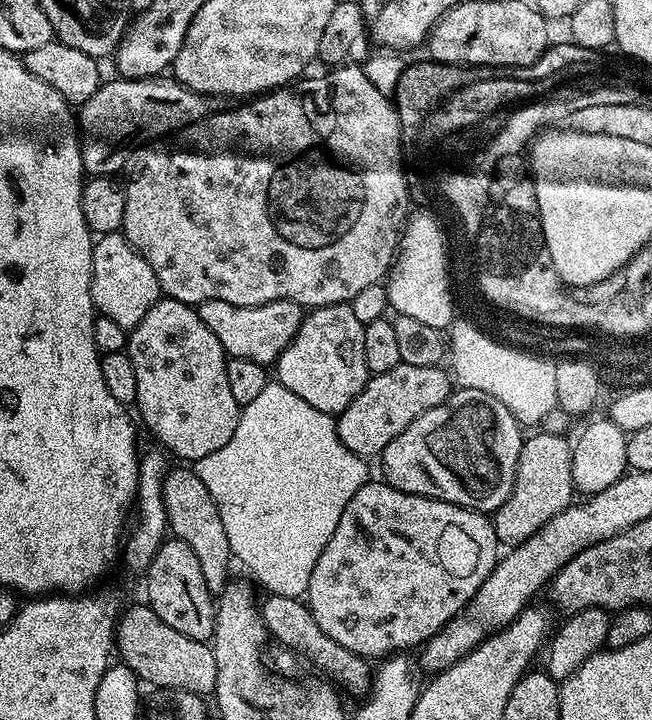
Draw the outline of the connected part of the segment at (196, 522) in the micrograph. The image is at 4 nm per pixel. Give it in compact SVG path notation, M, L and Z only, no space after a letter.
M173 467L164 480L168 527L175 539L186 542L186 546L194 550L198 566L202 569L202 579L213 594L219 594L228 585L228 567L234 564L230 541L226 539L226 529L218 515L218 506L214 506L214 498L210 498L210 490L206 490L206 482L202 482L202 478L198 478L198 474L191 467L180 467L184 468Z

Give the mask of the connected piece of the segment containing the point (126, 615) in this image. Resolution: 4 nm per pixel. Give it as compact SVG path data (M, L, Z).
M140 602L133 608L127 608L118 616L114 648L119 659L136 675L137 680L163 690L186 690L190 694L211 697L218 682L218 662L214 662L211 643L178 634L178 630L166 626L166 622L162 622L162 618L158 618L158 614L154 614L147 603Z

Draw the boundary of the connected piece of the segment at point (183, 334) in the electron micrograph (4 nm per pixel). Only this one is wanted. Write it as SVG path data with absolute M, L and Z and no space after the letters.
M167 298L156 300L146 310L146 318L128 332L126 351L134 362L138 382L135 411L140 411L145 426L173 457L195 462L230 442L242 405L230 394L226 378L229 357L222 342L214 338L214 330L202 322L193 305Z

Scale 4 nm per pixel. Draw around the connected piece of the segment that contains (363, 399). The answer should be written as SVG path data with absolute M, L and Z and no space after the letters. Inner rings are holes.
M401 363L394 366L394 370L377 372L335 417L338 438L342 438L342 446L354 454L365 458L379 457L386 446L390 446L390 442L394 442L394 438L398 438L398 434L402 434L402 430L414 422L414 418L446 402L453 391L453 377L440 366Z

